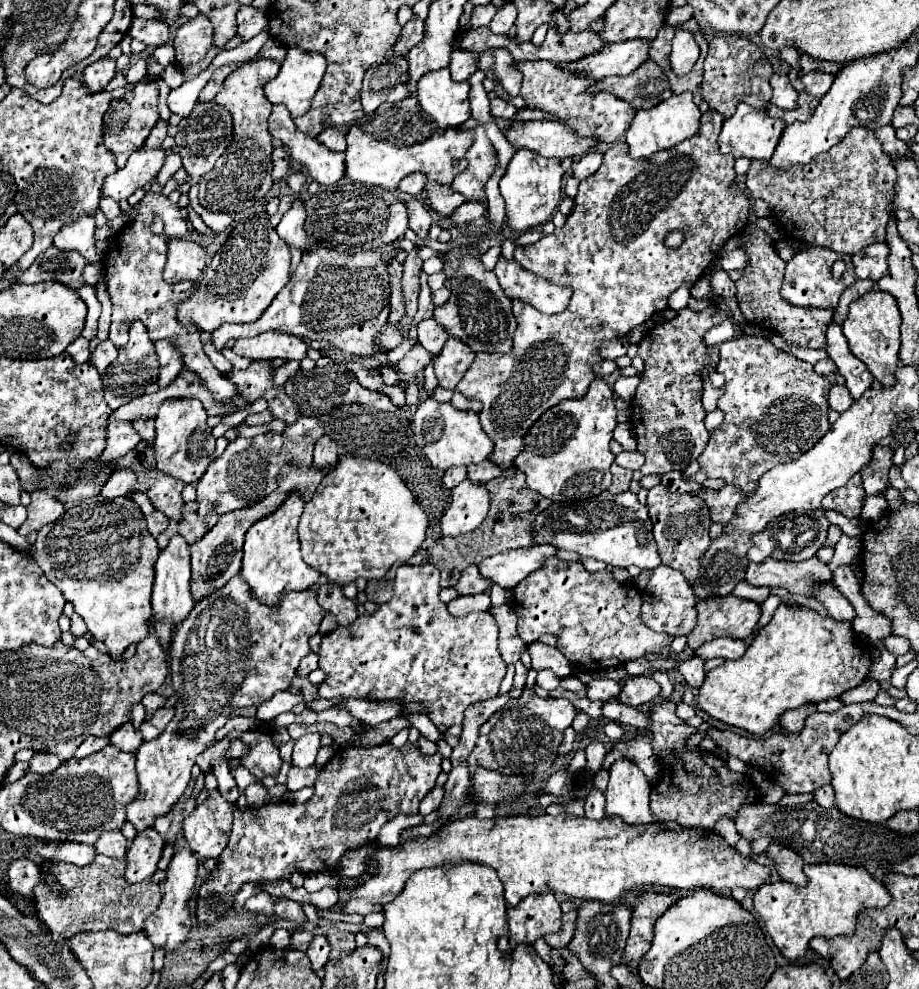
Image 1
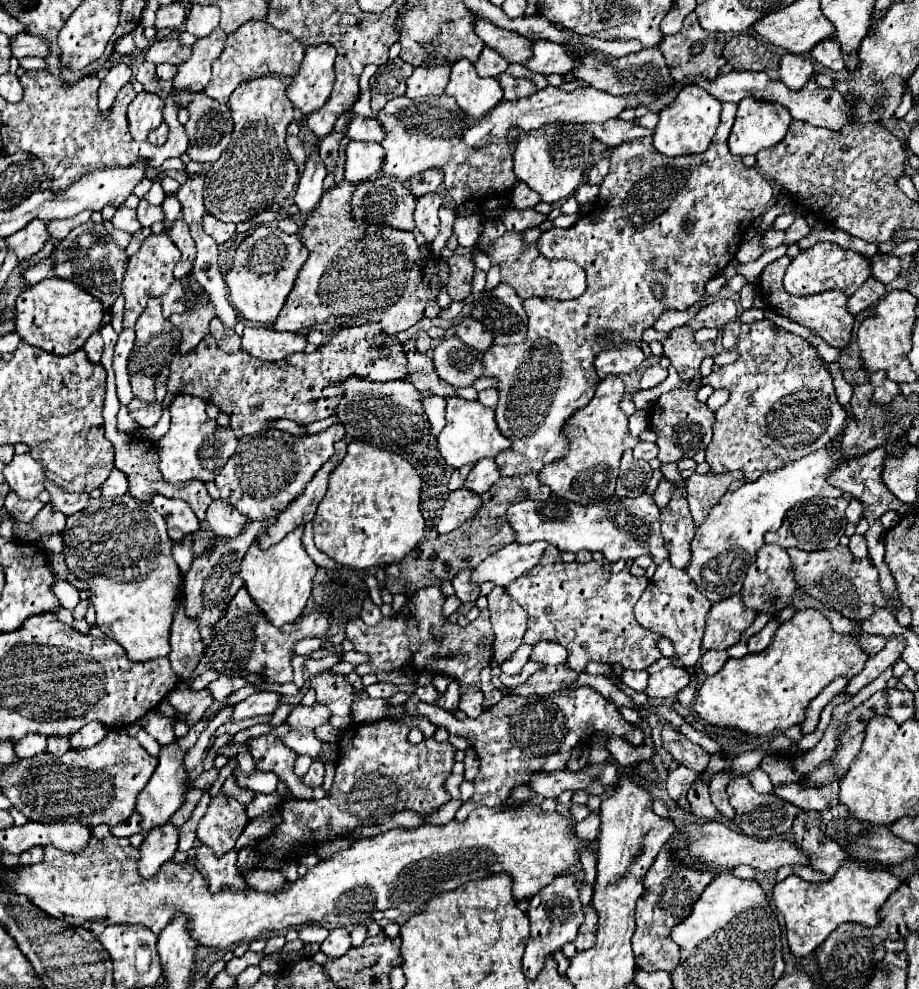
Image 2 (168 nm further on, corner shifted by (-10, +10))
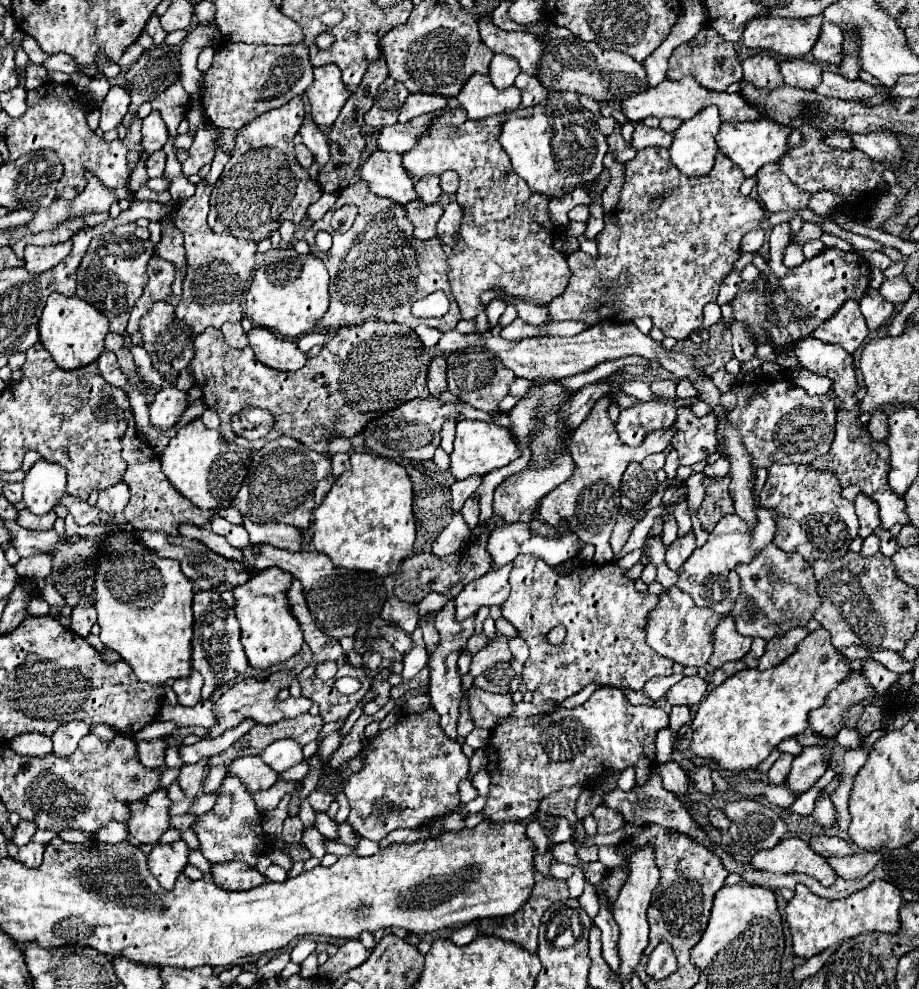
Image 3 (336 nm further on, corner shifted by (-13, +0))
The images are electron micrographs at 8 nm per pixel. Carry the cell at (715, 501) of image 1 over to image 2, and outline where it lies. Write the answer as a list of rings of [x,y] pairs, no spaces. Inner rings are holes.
[[[692,474],[688,478],[688,502],[696,524],[704,522],[704,516],[712,510],[712,506],[716,506],[716,502],[720,502],[734,480],[744,480],[744,474]]]

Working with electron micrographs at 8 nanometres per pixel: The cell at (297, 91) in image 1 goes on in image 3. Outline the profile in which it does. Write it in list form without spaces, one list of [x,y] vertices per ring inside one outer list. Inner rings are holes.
[[[327,64],[315,68],[315,80],[305,94],[311,104],[313,122],[319,128],[329,128],[351,96],[351,90],[343,84],[339,68],[335,64]]]

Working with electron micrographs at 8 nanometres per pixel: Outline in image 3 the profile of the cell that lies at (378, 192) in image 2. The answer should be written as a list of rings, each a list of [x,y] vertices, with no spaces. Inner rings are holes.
[[[411,202],[405,206],[407,218],[415,224],[415,238],[429,240],[437,234],[437,222],[443,216],[443,208],[439,204],[423,204],[423,202]]]

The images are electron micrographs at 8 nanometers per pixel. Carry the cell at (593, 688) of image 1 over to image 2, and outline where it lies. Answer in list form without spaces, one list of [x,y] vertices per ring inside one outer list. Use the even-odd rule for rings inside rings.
[[[622,670],[620,682],[626,684],[626,686],[630,686],[630,688],[634,688],[636,692],[642,692],[646,688],[648,674],[644,670],[642,672],[638,672],[638,670]]]

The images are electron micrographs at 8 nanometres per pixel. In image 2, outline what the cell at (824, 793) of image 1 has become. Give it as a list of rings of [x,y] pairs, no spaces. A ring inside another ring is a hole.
[[[774,784],[774,794],[794,802],[804,810],[822,810],[826,806],[838,806],[838,784],[826,784],[822,788],[808,788],[804,784]]]

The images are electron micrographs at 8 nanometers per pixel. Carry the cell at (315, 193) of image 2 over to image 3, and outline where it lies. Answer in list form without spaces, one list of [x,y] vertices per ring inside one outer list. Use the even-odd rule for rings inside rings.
[[[311,114],[305,118],[299,134],[303,136],[303,144],[315,154],[317,168],[323,168],[329,158],[329,140],[325,132],[321,132],[321,128],[311,120]]]

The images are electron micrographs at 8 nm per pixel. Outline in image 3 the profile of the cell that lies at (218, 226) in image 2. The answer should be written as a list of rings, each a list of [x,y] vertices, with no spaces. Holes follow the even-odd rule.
[[[201,180],[191,198],[177,204],[177,218],[173,224],[185,236],[185,256],[187,274],[183,280],[183,296],[175,308],[177,318],[185,320],[195,334],[201,334],[207,326],[221,328],[225,322],[243,320],[243,292],[251,286],[255,272],[257,244],[251,240],[241,240],[225,234],[215,234],[207,226],[211,186]]]

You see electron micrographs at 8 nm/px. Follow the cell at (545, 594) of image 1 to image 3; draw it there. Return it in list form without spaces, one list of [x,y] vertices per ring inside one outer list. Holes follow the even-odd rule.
[[[529,554],[519,556],[511,564],[513,564],[509,576],[511,594],[507,602],[501,606],[501,610],[503,618],[507,618],[519,630],[519,636],[529,644],[529,658],[523,668],[523,678],[527,690],[533,692],[533,704],[543,704],[543,702],[561,704],[563,700],[581,692],[589,684],[641,690],[647,680],[655,676],[673,674],[671,668],[675,662],[667,660],[665,656],[659,656],[645,642],[643,624],[647,624],[647,612],[655,608],[657,596],[637,592],[633,580],[627,578],[625,570],[619,568],[615,562],[607,564],[591,562],[583,568],[575,568],[569,574],[559,574],[555,568],[547,566],[543,560],[535,560],[535,556]],[[559,624],[565,624],[567,628],[565,644],[553,646],[549,644],[547,634]]]

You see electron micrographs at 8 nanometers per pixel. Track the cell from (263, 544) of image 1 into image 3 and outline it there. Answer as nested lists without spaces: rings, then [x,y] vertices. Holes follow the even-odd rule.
[[[267,568],[233,590],[235,616],[241,624],[241,644],[253,668],[265,670],[273,664],[281,664],[293,658],[303,646],[303,632],[287,604],[291,578],[293,576],[289,572],[283,572],[281,568]]]

